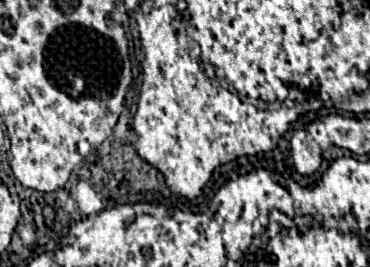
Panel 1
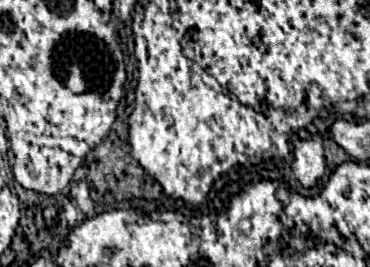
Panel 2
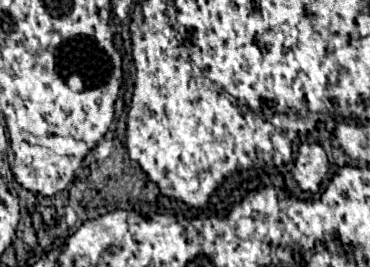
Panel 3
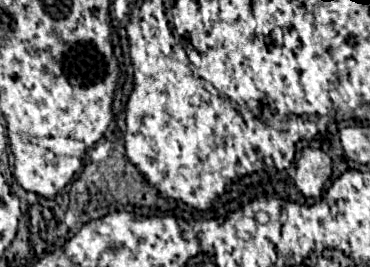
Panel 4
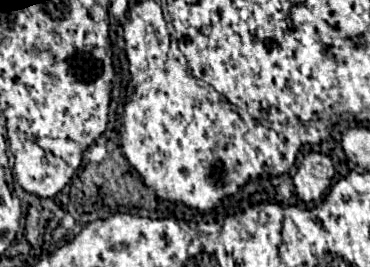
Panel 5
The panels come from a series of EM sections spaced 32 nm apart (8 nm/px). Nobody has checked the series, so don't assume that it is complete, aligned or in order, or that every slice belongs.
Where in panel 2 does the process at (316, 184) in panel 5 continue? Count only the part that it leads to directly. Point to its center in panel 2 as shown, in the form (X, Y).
(309, 153)

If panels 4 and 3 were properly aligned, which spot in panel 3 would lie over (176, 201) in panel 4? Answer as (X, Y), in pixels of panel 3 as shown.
(176, 201)

